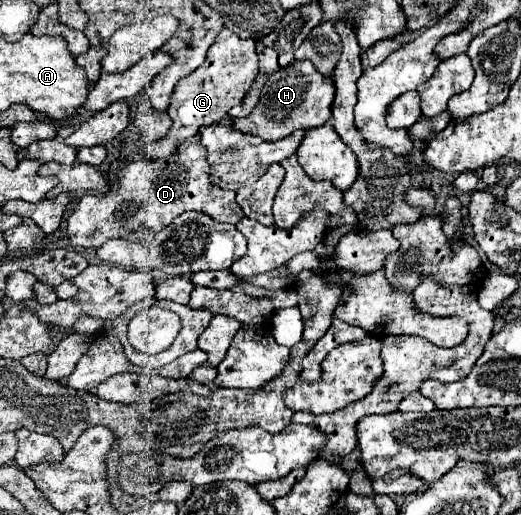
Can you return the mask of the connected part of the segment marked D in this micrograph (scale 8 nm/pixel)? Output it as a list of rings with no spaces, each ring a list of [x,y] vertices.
[[[197,139],[185,141],[169,159],[137,159],[127,163],[119,173],[117,191],[105,195],[85,195],[75,205],[75,211],[67,219],[67,235],[71,243],[79,247],[97,249],[115,237],[129,235],[141,239],[147,233],[157,233],[185,211],[201,211],[211,219],[233,225],[243,219],[243,211],[235,201],[235,191],[225,191],[211,181],[205,149]]]

